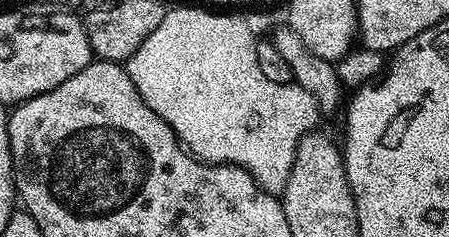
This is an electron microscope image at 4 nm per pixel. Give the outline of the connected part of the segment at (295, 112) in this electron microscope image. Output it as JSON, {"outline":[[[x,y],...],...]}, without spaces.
{"outline":[[[256,37],[249,42],[149,42],[143,40],[143,44],[139,44],[139,48],[127,60],[127,69],[139,96],[147,104],[147,108],[151,108],[151,112],[159,115],[172,128],[188,153],[210,164],[242,166],[267,193],[277,196],[285,189],[287,180],[291,176],[291,164],[295,160],[295,152],[299,148],[301,138],[318,129],[317,121],[323,117],[323,111],[315,98],[311,96],[311,92],[307,92],[293,82],[275,84],[275,80],[267,80],[267,76],[263,76],[263,72],[257,70],[257,44]]]}

